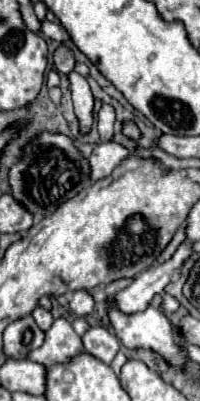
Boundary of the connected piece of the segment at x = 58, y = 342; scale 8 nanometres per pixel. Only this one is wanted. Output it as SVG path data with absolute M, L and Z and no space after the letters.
M61 317L53 321L51 329L45 333L43 345L29 353L29 359L51 367L51 363L67 363L67 359L79 353L83 353L81 337L73 331L71 323Z

